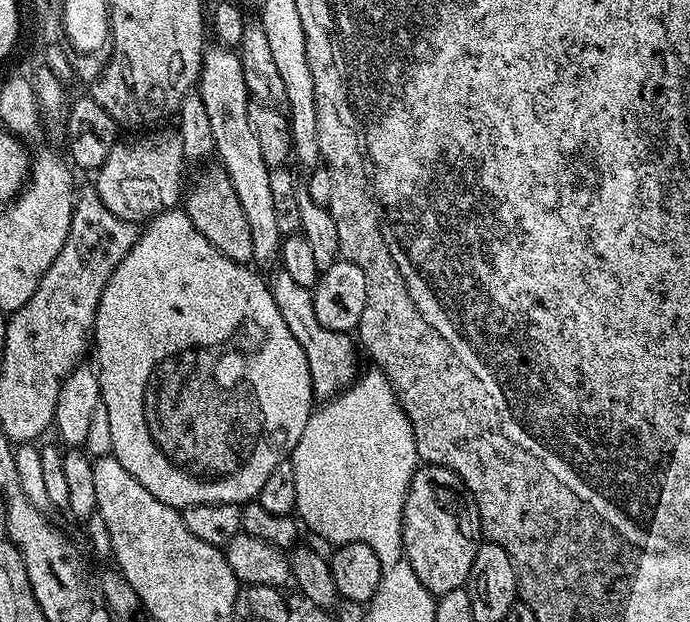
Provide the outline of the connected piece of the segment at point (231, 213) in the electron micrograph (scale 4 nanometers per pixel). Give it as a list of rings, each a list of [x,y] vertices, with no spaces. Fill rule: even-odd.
[[[219,166],[204,168],[200,177],[192,184],[192,189],[182,196],[182,210],[194,222],[194,226],[203,234],[212,247],[226,258],[239,264],[248,264],[254,254],[254,241],[250,239],[250,222],[246,222],[246,213],[238,202],[238,194],[234,194],[234,186],[230,186],[228,172]]]

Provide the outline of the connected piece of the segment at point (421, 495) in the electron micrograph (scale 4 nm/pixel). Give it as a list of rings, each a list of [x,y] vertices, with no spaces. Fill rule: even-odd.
[[[437,464],[417,467],[404,503],[402,542],[406,558],[410,566],[414,566],[414,574],[418,574],[418,582],[422,582],[422,586],[426,586],[433,597],[439,598],[450,590],[458,590],[467,585],[470,566],[474,566],[474,554],[482,543],[482,533],[474,498],[458,474]]]

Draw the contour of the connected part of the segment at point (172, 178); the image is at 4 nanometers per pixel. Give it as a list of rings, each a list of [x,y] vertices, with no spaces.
[[[160,126],[157,128],[149,129],[145,132],[140,132],[137,134],[130,134],[128,138],[118,138],[114,144],[114,146],[111,147],[111,150],[109,154],[107,154],[106,162],[103,163],[103,166],[101,166],[99,169],[97,169],[96,175],[97,178],[94,178],[94,183],[96,185],[96,193],[99,194],[99,200],[103,203],[104,206],[112,214],[114,214],[116,217],[122,217],[124,220],[131,220],[133,222],[140,222],[144,219],[150,218],[155,215],[155,213],[159,211],[168,211],[169,208],[175,207],[182,196],[182,187],[180,188],[180,182],[182,180],[182,168],[183,166],[186,166],[185,161],[185,151],[183,149],[182,145],[182,136],[180,134],[180,131],[177,127],[172,126],[172,128],[164,128],[168,126]]]

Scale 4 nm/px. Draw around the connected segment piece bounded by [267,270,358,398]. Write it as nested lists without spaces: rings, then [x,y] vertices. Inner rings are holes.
[[[276,270],[273,276],[267,277],[267,282],[270,294],[282,314],[282,322],[286,322],[286,330],[294,334],[298,346],[302,346],[302,354],[306,354],[306,362],[310,366],[313,397],[331,398],[340,395],[358,375],[357,345],[353,337],[346,332],[326,330],[326,326],[322,326],[314,314],[312,289],[298,286],[298,282],[290,278],[290,274],[286,274],[283,270]],[[352,340],[354,345],[352,345]]]

